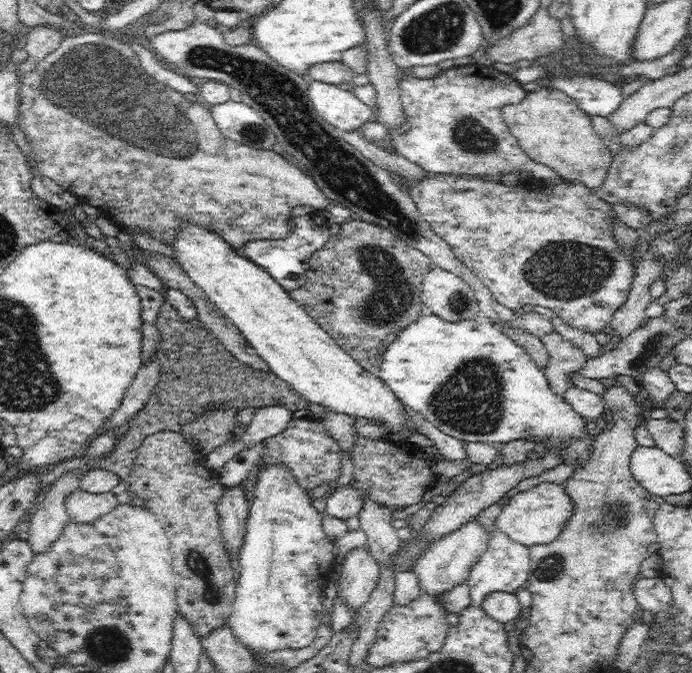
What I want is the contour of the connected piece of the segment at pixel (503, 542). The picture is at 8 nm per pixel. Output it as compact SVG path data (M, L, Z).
M495 528L494 534L488 542L486 552L480 556L467 579L470 595L469 606L481 606L485 596L491 592L516 592L528 580L529 562L529 547L513 541L500 529Z

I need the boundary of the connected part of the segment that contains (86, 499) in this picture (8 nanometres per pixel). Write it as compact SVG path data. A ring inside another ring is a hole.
M79 488L67 497L65 508L69 520L78 524L90 524L105 513L112 512L120 502L112 492L94 494Z

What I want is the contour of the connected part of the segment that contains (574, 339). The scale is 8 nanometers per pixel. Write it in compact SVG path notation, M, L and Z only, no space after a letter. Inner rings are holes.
M538 306L535 310L550 317L555 331L559 332L567 341L570 341L573 346L582 349L588 358L602 354L602 347L592 333L578 330L578 328L566 323L552 309Z

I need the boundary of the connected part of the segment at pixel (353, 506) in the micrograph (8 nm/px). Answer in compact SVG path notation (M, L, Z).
M351 482L327 494L326 513L328 515L346 521L359 514L366 496L355 485L354 482Z

